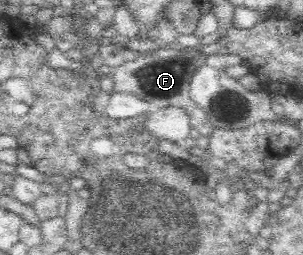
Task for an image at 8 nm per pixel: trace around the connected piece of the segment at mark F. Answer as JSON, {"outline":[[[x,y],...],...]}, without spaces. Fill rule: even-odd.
{"outline":[[[173,48],[151,49],[134,60],[125,62],[108,71],[115,82],[115,92],[129,93],[146,100],[155,108],[175,107],[181,109],[190,128],[195,128],[202,137],[209,138],[215,128],[211,128],[207,121],[207,113],[199,108],[190,97],[190,84],[193,76],[206,65],[206,54],[201,50],[187,48],[187,50],[173,50]]]}

